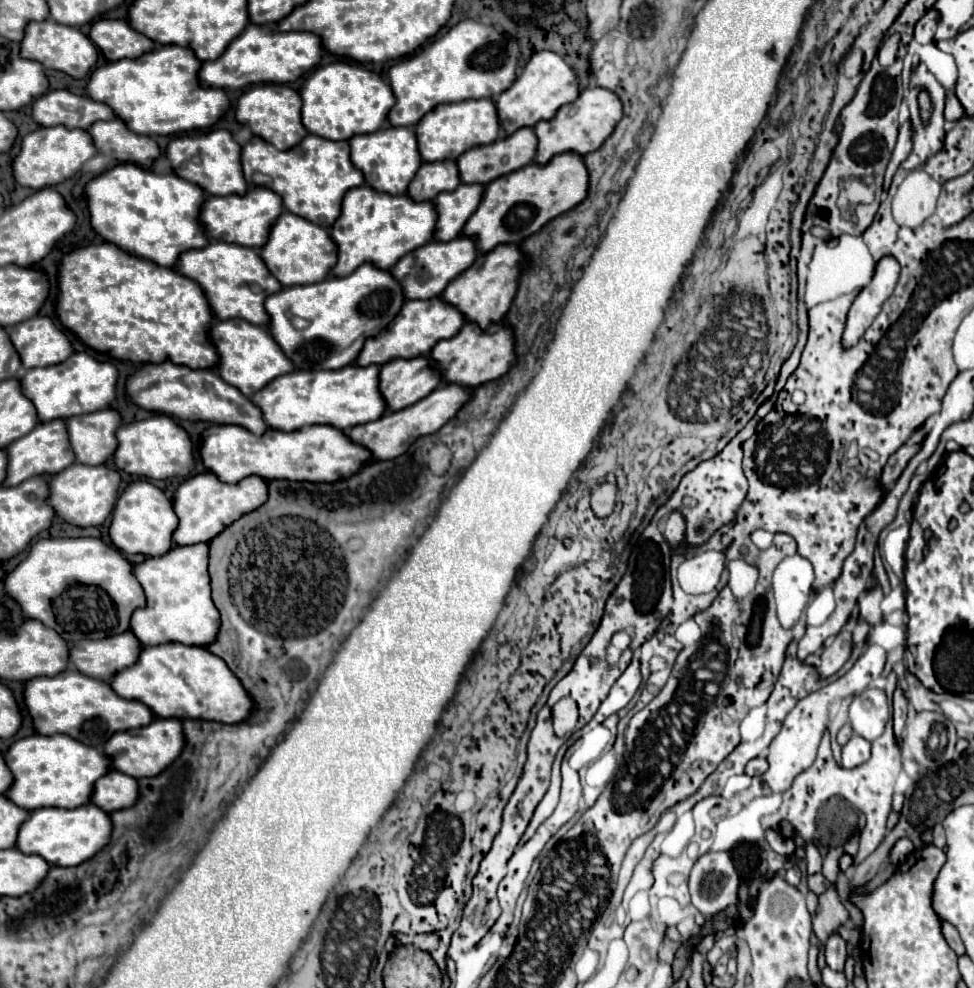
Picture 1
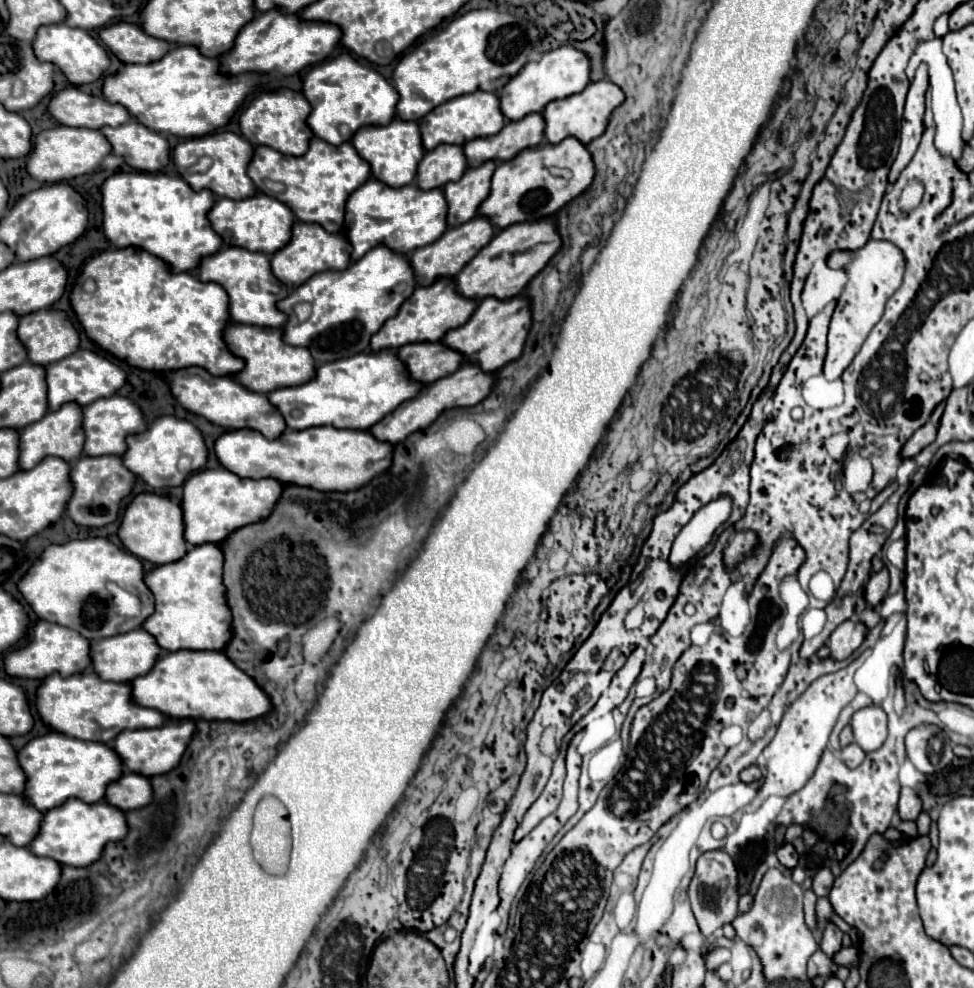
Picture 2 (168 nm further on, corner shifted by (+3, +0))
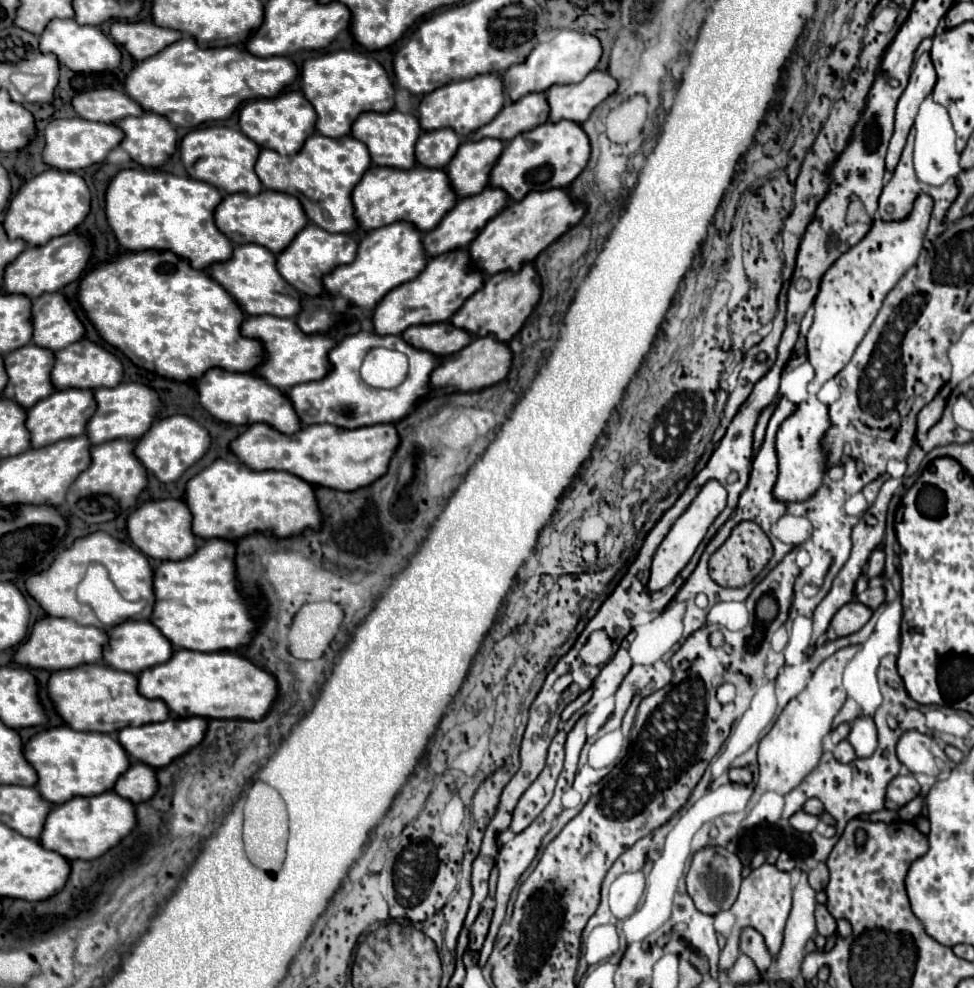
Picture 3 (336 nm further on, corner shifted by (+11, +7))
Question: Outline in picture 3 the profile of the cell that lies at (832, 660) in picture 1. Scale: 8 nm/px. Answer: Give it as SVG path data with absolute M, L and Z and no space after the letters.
M850 601L846 603L834 617L830 627L836 631L838 637L848 637L852 633L856 633L858 629L862 629L866 625L866 621L870 619L872 611L864 605L860 605L858 601Z

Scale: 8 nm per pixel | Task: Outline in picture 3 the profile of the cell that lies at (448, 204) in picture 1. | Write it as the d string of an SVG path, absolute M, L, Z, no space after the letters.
M482 139L482 141L464 141L448 163L446 173L450 185L458 199L478 195L490 177L490 169L502 153L504 143L498 139Z

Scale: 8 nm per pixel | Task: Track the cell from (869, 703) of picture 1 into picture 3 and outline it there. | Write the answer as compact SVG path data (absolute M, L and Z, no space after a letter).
M856 717L850 723L850 735L848 735L850 745L854 747L858 757L868 757L874 753L874 749L878 747L876 743L876 725L872 717Z

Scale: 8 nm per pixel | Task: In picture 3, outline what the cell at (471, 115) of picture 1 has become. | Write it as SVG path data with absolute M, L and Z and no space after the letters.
M496 73L488 75L478 75L474 79L464 79L456 83L448 83L444 87L434 89L432 93L424 95L420 107L418 107L418 119L420 127L424 131L434 131L434 129L454 129L460 137L468 137L482 125L490 123L498 111L504 107L504 91L502 91L502 81Z

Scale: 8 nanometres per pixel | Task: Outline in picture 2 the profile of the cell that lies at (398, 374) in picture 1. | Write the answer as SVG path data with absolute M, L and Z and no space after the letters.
M414 342L398 350L408 374L418 382L434 382L456 372L464 360L458 350L442 342Z

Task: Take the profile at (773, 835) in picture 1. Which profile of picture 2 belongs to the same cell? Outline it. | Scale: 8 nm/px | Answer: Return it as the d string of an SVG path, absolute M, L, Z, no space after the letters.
M784 844L784 846L776 852L776 856L778 856L780 864L786 866L786 868L790 868L790 870L798 864L798 854L796 854L796 850L794 850L792 844Z

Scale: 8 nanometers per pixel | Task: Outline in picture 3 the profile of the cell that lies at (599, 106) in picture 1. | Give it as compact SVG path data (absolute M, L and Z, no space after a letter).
M594 69L580 83L574 85L552 85L546 91L550 105L550 121L558 123L562 119L582 125L592 109L616 91L618 83L606 73Z

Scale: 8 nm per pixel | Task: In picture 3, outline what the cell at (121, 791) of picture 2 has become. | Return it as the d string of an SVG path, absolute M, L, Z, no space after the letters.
M132 763L128 771L118 777L114 785L114 791L134 805L148 801L156 793L156 789L158 789L158 781L154 769L142 763Z

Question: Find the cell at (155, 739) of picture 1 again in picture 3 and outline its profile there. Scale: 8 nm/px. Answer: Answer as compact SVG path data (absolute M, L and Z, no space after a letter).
M176 717L166 719L162 723L148 723L140 727L124 727L118 731L118 741L126 749L126 753L150 767L166 767L172 759L184 755L194 745L198 745L204 737L204 731L208 727L208 721L204 717Z

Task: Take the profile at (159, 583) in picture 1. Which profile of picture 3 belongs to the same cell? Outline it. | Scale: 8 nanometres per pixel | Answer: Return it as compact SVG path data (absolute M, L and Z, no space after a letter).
M208 539L182 561L162 561L154 571L154 595L156 603L150 621L174 647L192 651L236 651L250 643L256 629L256 621L252 617L258 615L258 609L254 609L252 603L242 599L236 591L234 543L230 541Z

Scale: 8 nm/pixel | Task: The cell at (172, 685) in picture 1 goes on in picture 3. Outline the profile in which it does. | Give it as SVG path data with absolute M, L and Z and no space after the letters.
M176 649L170 661L144 669L138 675L138 691L148 699L162 699L170 711L180 717L206 717L206 719L250 719L260 721L272 707L276 699L276 681L270 673L256 667L248 659L232 651L214 651L200 653L188 649Z

